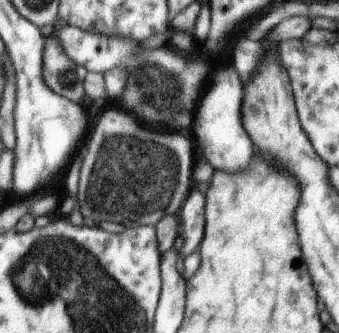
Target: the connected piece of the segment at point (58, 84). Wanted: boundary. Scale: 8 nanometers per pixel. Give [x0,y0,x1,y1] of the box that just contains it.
[42,36,87,104]

